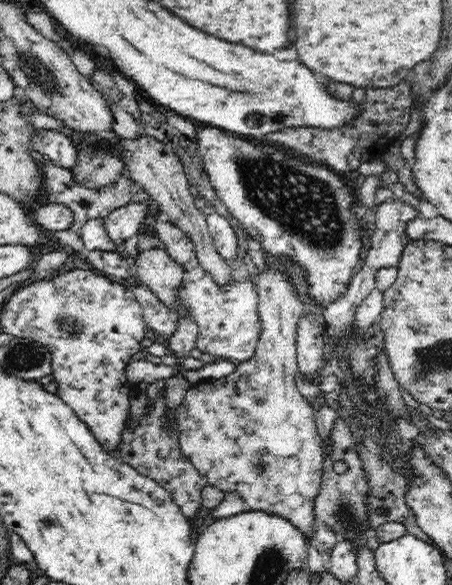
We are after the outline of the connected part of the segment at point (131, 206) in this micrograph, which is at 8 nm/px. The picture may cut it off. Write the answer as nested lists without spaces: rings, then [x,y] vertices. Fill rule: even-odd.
[[[149,201],[129,203],[116,208],[103,218],[107,235],[119,251],[124,250],[123,244],[128,238],[137,235],[145,221],[149,205]]]

